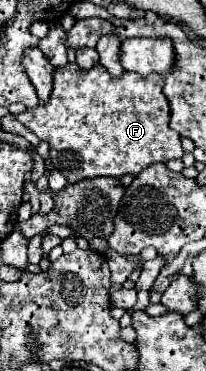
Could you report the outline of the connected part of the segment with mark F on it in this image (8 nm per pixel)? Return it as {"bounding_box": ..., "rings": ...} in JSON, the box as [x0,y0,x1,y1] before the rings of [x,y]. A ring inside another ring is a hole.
{"bounding_box":[20,63,184,183],"rings":[[[68,63],[64,69],[54,69],[52,79],[54,79],[54,87],[52,87],[52,95],[50,95],[48,103],[44,103],[44,105],[40,105],[40,107],[36,107],[36,109],[26,111],[24,115],[20,115],[20,117],[24,117],[24,119],[20,119],[20,121],[24,123],[24,127],[28,127],[32,133],[36,133],[38,139],[42,139],[42,141],[46,141],[46,143],[50,145],[50,161],[52,161],[54,169],[60,171],[60,173],[68,179],[68,183],[78,183],[78,181],[82,181],[82,179],[102,177],[102,175],[104,175],[104,177],[138,175],[144,167],[148,167],[148,165],[152,165],[152,163],[166,163],[166,161],[170,161],[170,159],[180,159],[180,157],[182,157],[184,149],[182,149],[182,145],[180,145],[180,135],[170,129],[170,103],[166,101],[166,95],[164,95],[164,91],[162,91],[162,89],[164,89],[164,77],[162,77],[162,75],[156,75],[156,73],[154,73],[154,75],[148,75],[148,77],[140,77],[138,73],[124,73],[122,77],[116,77],[116,79],[114,79],[114,77],[108,75],[108,71],[106,71],[102,65],[94,65],[92,69],[82,71],[82,69],[78,69],[76,63]]]}

